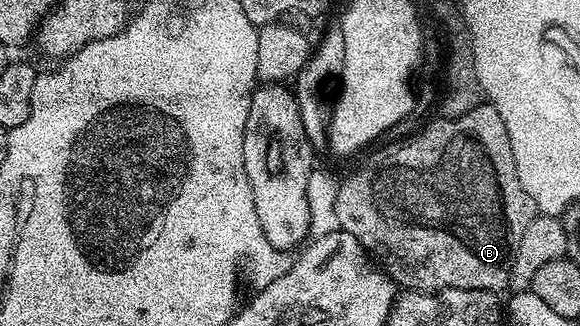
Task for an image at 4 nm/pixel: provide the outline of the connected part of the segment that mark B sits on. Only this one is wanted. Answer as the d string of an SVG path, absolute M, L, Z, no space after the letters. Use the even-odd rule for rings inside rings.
M483 103L459 117L437 120L399 145L376 150L351 177L341 178L336 195L338 229L356 238L403 290L483 289L498 293L509 286L520 239L536 216L534 204L516 175L512 143L494 105Z

